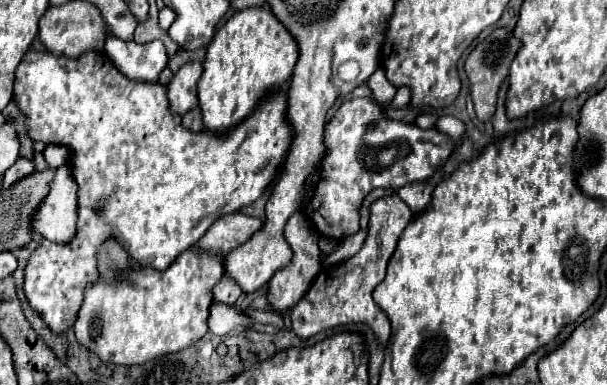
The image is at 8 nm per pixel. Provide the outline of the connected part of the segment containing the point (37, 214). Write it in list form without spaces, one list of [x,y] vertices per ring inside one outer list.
[[[67,166],[55,170],[49,192],[31,216],[31,230],[53,242],[65,242],[75,234],[77,186]]]

